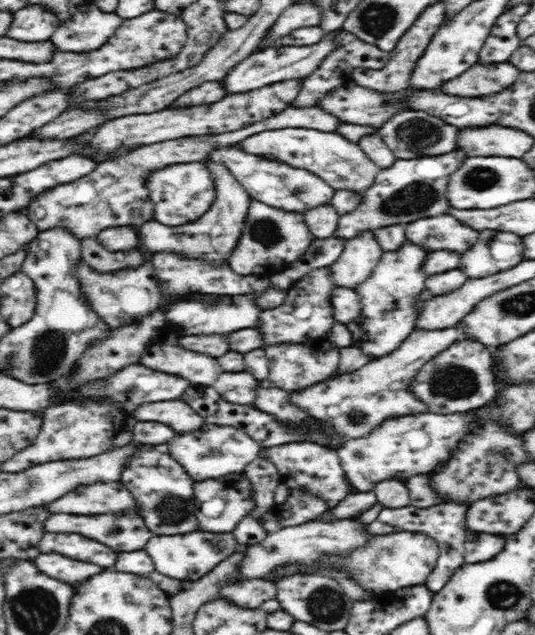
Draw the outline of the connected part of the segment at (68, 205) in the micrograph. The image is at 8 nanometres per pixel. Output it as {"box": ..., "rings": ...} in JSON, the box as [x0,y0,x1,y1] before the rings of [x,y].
{"box":[23,107,342,239],"rings":[[[286,107],[280,115],[270,117],[268,121],[256,121],[248,127],[230,131],[230,133],[214,133],[214,135],[190,135],[178,139],[166,140],[152,145],[136,148],[123,156],[112,160],[98,162],[96,169],[87,176],[70,183],[63,183],[36,195],[29,208],[23,212],[30,217],[42,232],[52,227],[67,227],[69,232],[78,239],[96,236],[106,227],[122,227],[134,225],[140,227],[142,223],[153,219],[156,205],[151,201],[146,189],[146,177],[156,169],[164,169],[176,163],[204,162],[207,155],[220,146],[238,144],[242,139],[260,133],[264,129],[284,129],[284,127],[306,127],[306,129],[320,129],[320,131],[338,131],[342,120],[336,118],[318,107]]]}

